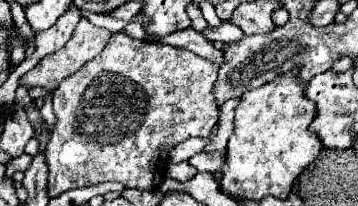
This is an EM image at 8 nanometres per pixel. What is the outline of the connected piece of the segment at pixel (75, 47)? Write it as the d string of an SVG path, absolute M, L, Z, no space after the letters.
M80 18L78 26L76 26L76 30L74 30L74 34L72 34L72 38L70 38L58 52L54 52L54 54L50 54L50 56L44 56L44 58L38 62L38 66L32 68L32 72L24 74L24 76L20 78L22 86L46 86L46 88L58 88L58 84L60 84L66 76L74 74L74 72L76 72L78 68L82 68L88 60L92 60L96 54L100 54L102 48L108 44L110 36L112 36L110 30L98 28L98 26L94 26L90 20Z

